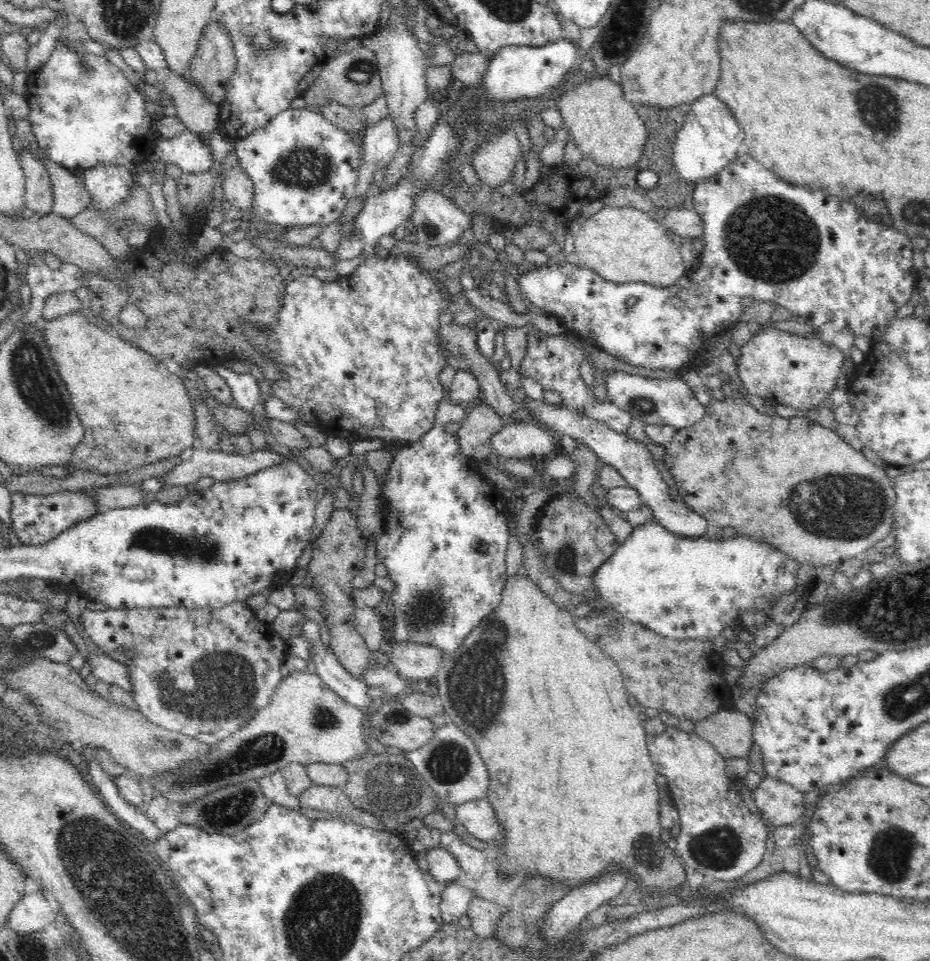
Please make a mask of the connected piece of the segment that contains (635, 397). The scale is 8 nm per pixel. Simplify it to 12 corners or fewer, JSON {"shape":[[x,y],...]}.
{"shape":[[611,371],[608,402],[679,430],[706,414],[681,377]]}

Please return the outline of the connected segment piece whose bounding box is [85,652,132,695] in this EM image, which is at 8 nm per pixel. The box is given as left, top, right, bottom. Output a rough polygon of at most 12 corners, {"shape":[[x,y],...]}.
{"shape":[[85,654],[90,672],[132,695],[128,667],[106,655]]}

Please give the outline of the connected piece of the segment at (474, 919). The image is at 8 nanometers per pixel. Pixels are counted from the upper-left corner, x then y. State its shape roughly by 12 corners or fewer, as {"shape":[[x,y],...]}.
{"shape":[[479,897],[467,915],[478,936],[495,936],[496,924],[508,910]]}

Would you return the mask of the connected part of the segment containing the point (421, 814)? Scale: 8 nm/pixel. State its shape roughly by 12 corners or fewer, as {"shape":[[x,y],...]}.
{"shape":[[407,755],[344,763],[342,787],[385,830],[441,811]]}

